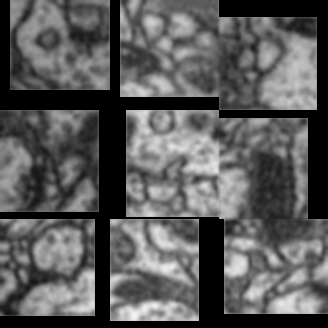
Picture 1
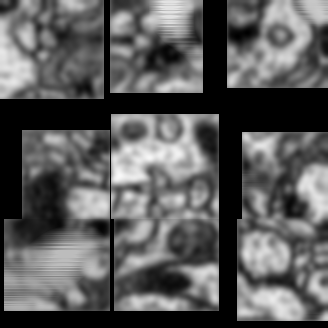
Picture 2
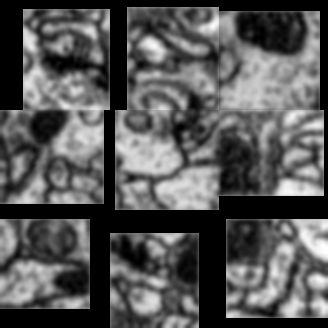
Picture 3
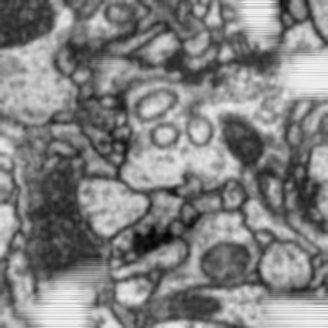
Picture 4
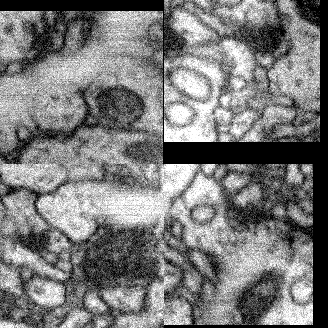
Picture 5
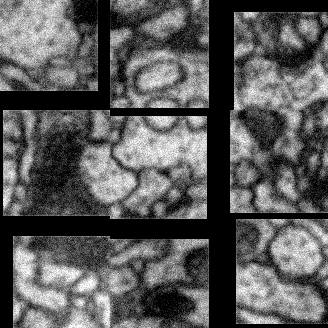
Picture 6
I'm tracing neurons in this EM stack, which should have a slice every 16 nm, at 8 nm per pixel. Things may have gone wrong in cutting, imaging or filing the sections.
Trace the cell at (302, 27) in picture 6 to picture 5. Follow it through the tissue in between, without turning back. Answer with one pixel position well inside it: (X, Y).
(232, 181)

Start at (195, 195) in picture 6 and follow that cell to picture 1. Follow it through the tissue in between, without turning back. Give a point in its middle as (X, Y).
(163, 193)

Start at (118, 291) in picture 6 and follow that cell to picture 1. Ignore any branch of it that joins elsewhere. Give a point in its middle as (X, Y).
(233, 265)

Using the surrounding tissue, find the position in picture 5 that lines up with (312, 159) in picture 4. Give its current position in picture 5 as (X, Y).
(187, 312)

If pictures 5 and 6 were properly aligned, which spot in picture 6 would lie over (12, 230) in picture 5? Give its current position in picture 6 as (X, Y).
(157, 213)

